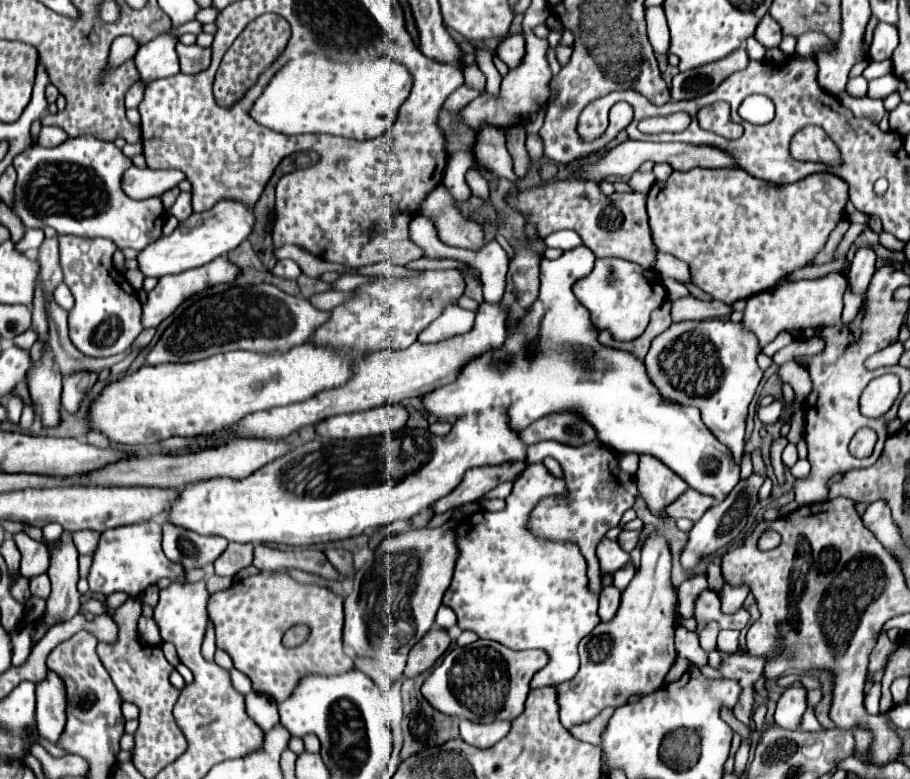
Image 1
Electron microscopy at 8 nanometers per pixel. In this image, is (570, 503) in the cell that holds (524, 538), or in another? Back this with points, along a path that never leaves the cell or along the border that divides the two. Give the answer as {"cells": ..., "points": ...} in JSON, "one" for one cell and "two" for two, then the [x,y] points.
{"cells":"two","points":[[564,479],[567,487],[566,494],[561,497],[545,498],[531,514],[530,529],[537,536],[547,540],[570,540],[576,542],[586,560]]}

